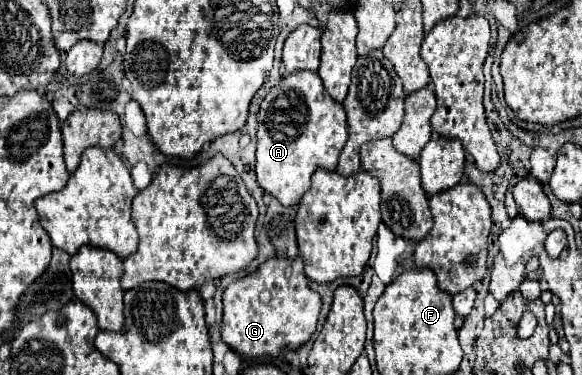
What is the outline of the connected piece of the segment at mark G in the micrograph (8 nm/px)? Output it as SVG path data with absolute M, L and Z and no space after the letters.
M274 257L274 259L268 259L266 263L262 263L258 267L258 271L246 275L244 279L232 281L224 289L224 315L222 315L220 339L232 351L236 351L242 359L256 359L256 357L264 357L264 355L274 357L284 349L294 351L300 345L304 345L312 337L312 333L316 331L320 307L322 307L320 295L308 287L302 257L298 257L296 261Z

